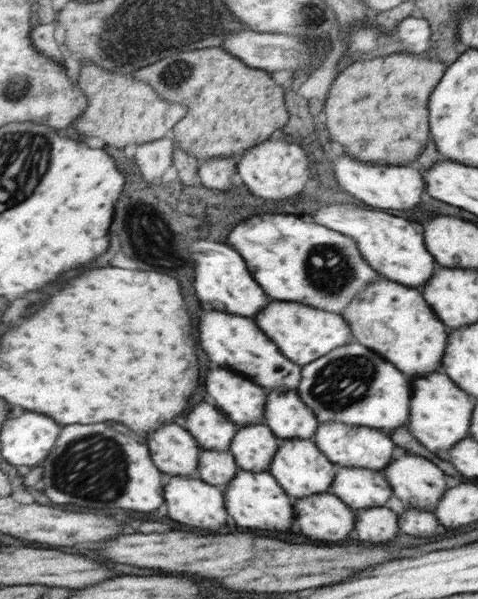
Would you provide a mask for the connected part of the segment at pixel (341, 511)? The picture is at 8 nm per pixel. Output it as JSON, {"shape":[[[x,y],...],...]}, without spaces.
{"shape":[[[326,492],[294,501],[296,529],[302,527],[304,535],[326,543],[340,543],[354,533],[355,510],[339,496]]]}

